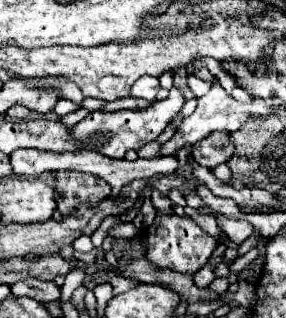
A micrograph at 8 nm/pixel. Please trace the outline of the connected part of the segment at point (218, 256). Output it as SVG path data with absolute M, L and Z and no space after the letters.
M218 245L214 251L214 255L210 257L210 261L200 269L200 271L196 271L194 275L192 275L192 279L194 279L194 283L198 285L198 287L208 287L214 279L216 279L216 275L214 275L214 269L218 267L218 263L222 261L222 255L224 255L224 245Z

